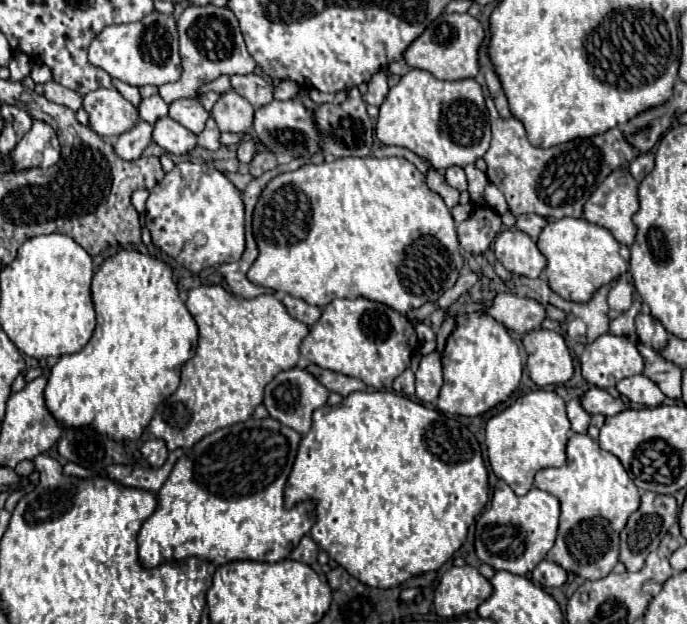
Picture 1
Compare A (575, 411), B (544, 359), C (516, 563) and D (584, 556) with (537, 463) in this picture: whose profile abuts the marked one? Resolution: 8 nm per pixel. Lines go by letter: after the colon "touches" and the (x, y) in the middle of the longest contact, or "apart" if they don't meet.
A: touches (568, 418)
B: touches (542, 387)
C: touches (512, 489)
D: touches (552, 466)

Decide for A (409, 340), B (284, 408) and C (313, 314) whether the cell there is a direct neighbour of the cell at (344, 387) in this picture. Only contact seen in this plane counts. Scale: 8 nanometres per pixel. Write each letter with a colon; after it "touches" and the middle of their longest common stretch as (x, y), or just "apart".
A: touches (340, 373)
B: touches (316, 379)
C: apart

